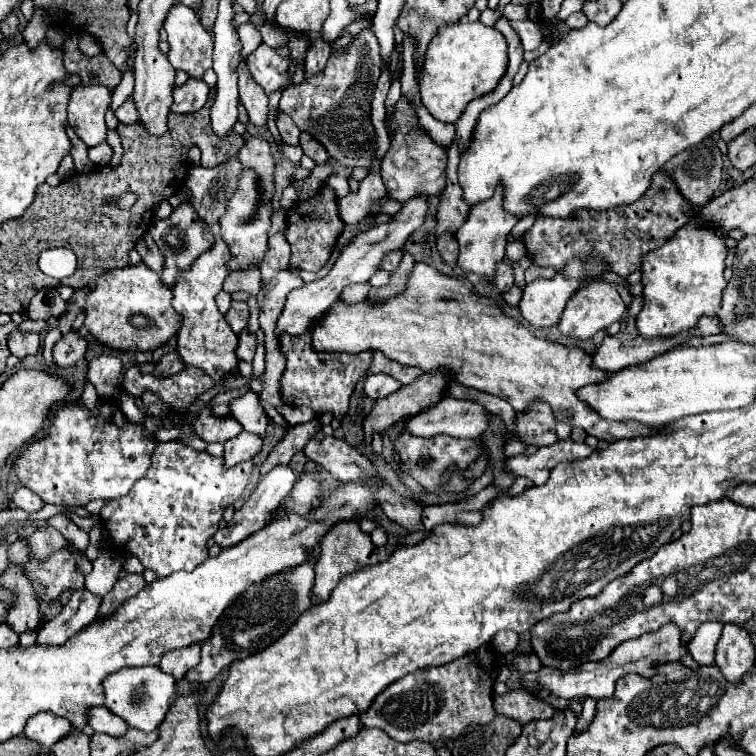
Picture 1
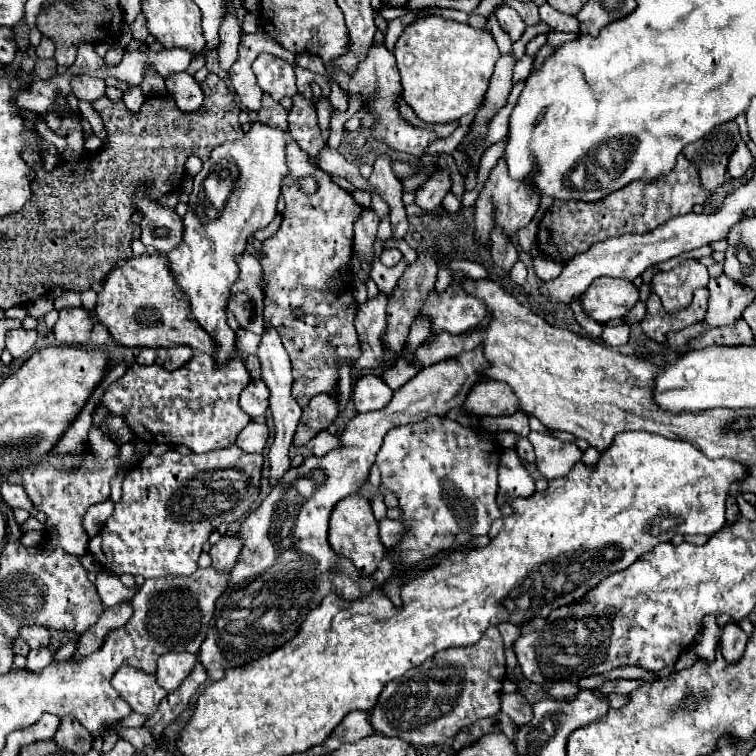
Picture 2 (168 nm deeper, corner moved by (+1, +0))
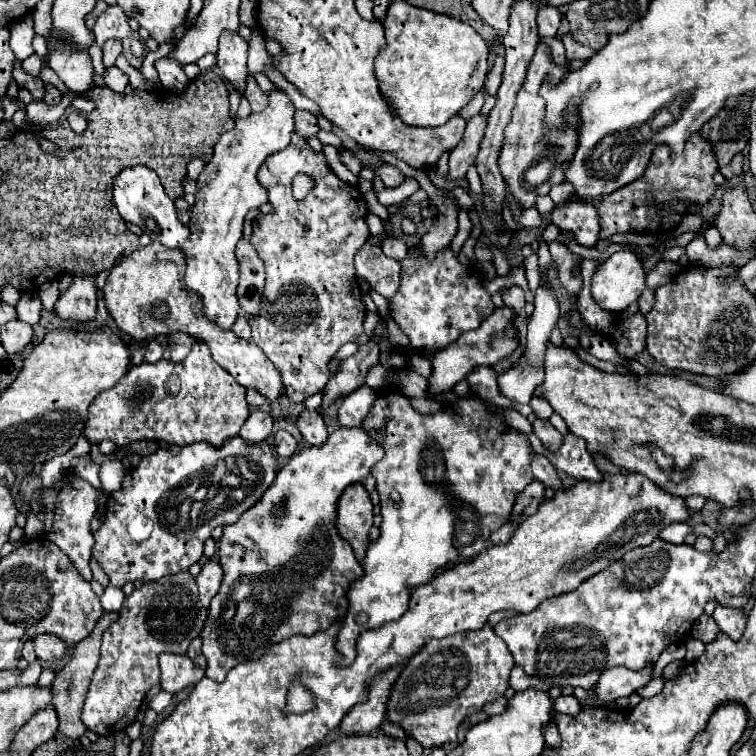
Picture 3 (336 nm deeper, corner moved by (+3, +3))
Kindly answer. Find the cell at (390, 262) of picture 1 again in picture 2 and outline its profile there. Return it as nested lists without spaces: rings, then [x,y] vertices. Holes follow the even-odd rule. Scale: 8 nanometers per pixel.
[[[386,248],[386,250],[382,250],[380,262],[384,266],[396,266],[400,260],[402,260],[402,252],[398,248]]]

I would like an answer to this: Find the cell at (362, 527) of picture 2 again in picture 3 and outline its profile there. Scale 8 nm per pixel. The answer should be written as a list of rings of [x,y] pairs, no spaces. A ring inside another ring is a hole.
[[[352,483],[344,489],[338,503],[338,531],[352,545],[356,559],[364,557],[368,547],[368,531],[372,527],[372,503],[362,483]]]

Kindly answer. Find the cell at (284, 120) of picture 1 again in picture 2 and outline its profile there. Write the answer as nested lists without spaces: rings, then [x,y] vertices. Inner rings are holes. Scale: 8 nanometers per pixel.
[[[266,94],[262,98],[262,108],[258,110],[256,116],[258,116],[258,122],[276,126],[276,128],[282,128],[284,132],[288,132],[288,110],[282,108],[282,104],[278,104],[274,100],[266,100]]]

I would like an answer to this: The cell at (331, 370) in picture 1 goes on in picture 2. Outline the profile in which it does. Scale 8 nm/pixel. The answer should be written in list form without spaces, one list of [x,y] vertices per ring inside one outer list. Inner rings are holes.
[[[290,140],[286,146],[286,164],[288,164],[290,172],[282,180],[282,196],[286,200],[286,208],[282,214],[282,226],[272,238],[262,242],[264,258],[260,260],[260,264],[264,270],[264,278],[266,278],[264,320],[268,320],[268,314],[274,314],[272,324],[274,324],[274,320],[276,320],[276,324],[280,324],[278,330],[280,330],[282,344],[292,360],[292,372],[294,372],[292,396],[304,408],[316,394],[336,396],[338,382],[340,382],[338,362],[340,360],[358,360],[358,356],[362,352],[358,334],[354,328],[354,314],[358,310],[358,304],[352,294],[354,288],[350,284],[336,280],[338,272],[348,270],[350,248],[352,248],[352,238],[354,238],[354,216],[358,216],[360,204],[356,204],[344,188],[336,186],[324,170],[312,166],[308,162],[306,152],[302,152],[302,148],[294,140]],[[302,176],[316,178],[318,190],[314,194],[302,192],[302,188],[298,184],[298,178],[302,178]]]

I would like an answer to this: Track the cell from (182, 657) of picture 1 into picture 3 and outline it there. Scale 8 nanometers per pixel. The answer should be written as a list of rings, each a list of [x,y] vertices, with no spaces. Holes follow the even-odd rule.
[[[160,655],[160,669],[162,669],[162,689],[168,693],[178,693],[188,685],[198,683],[204,677],[204,669],[200,669],[192,659],[186,655]]]

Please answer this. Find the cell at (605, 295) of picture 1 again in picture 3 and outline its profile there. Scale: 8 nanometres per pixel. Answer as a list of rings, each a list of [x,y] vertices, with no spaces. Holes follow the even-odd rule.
[[[630,251],[612,253],[592,277],[592,299],[610,311],[624,311],[646,287],[644,261]]]

